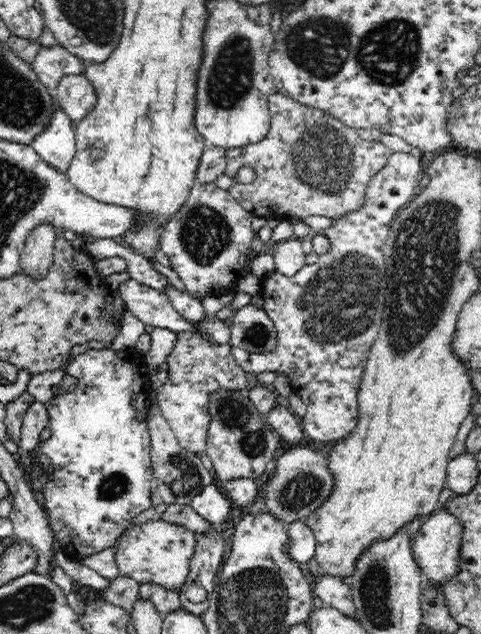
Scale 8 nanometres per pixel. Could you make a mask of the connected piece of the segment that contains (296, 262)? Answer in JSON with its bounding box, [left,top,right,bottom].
[269,238,306,278]

